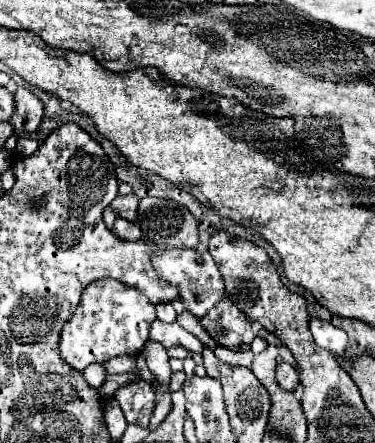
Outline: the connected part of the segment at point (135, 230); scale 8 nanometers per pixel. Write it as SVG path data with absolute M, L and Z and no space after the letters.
M119 217L115 219L114 232L119 238L128 241L137 241L143 235L140 227L133 223L127 223L127 219L119 219Z

